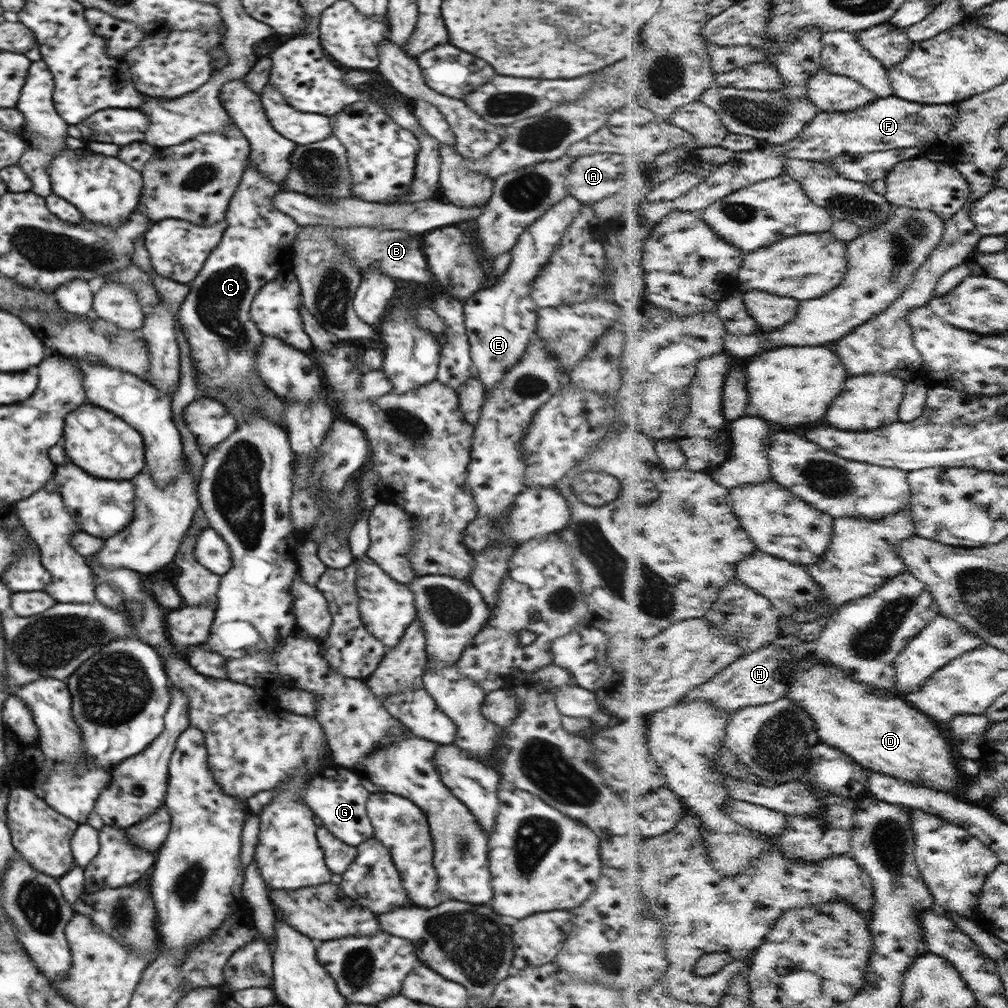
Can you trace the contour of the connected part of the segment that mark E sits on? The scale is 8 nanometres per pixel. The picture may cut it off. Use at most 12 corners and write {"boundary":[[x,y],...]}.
{"boundary":[[566,195],[509,250],[498,284],[463,301],[486,395],[526,352],[531,284],[582,203]]}

